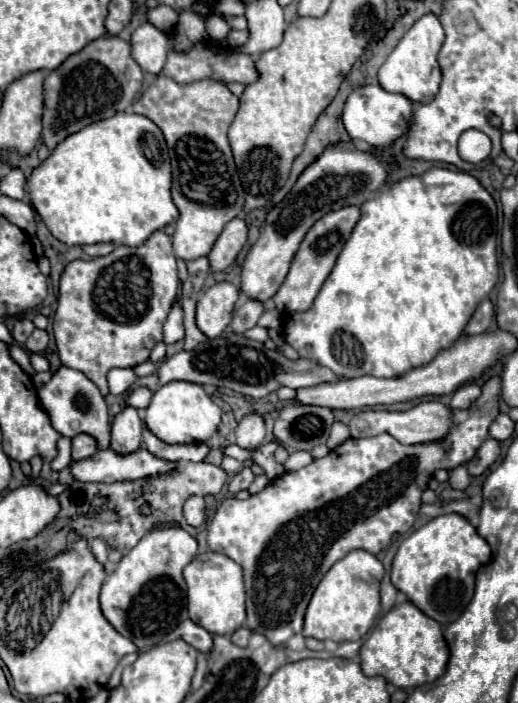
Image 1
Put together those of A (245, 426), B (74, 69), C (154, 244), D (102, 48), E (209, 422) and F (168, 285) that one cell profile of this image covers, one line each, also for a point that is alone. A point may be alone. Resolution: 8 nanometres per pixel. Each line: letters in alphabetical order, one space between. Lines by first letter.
A
B D
C F
E

